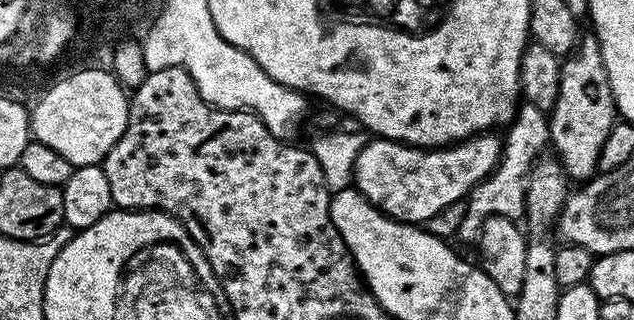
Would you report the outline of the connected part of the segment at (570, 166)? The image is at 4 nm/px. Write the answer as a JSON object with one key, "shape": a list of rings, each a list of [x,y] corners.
{"shape":[[[595,34],[581,38],[577,48],[560,64],[560,92],[548,120],[548,137],[569,180],[587,181],[597,174],[602,145],[610,137],[610,129],[618,121],[614,93],[602,61],[600,42]]]}

